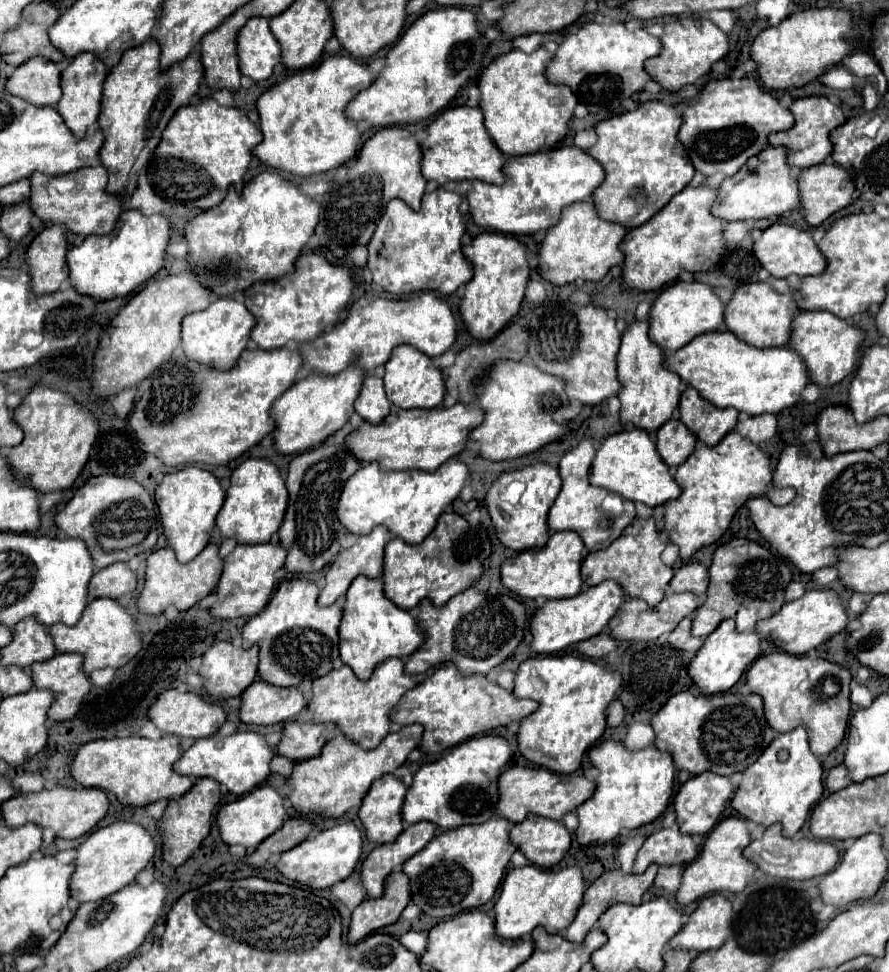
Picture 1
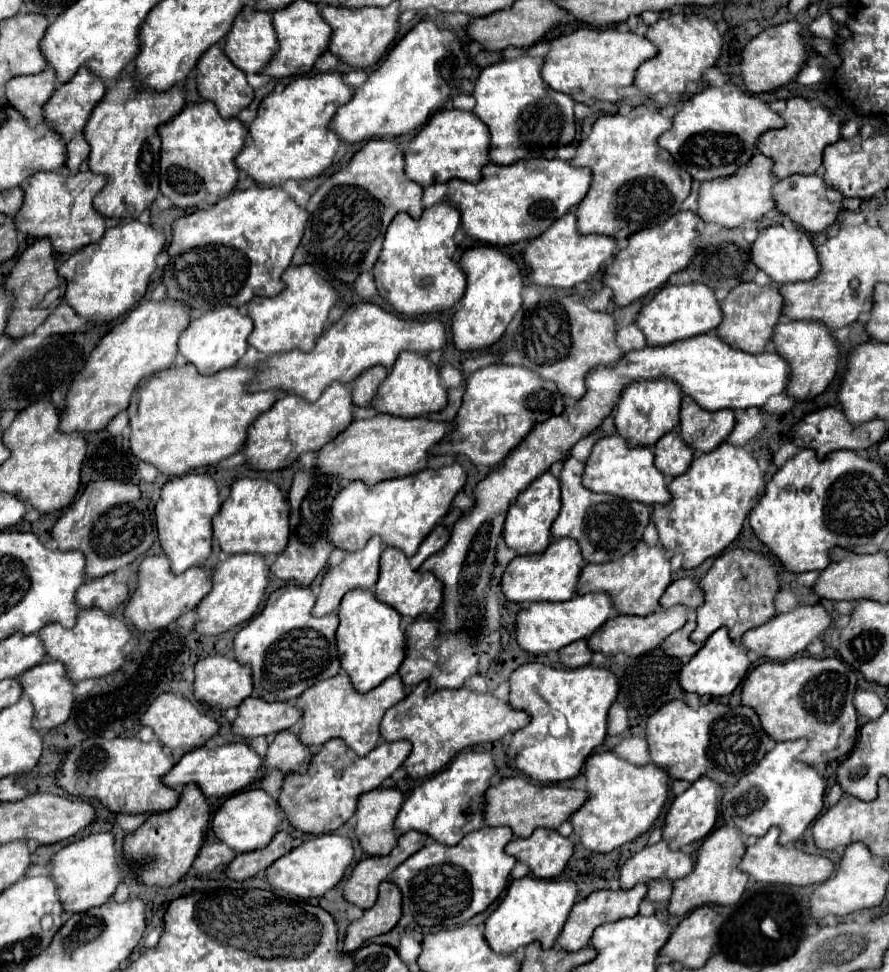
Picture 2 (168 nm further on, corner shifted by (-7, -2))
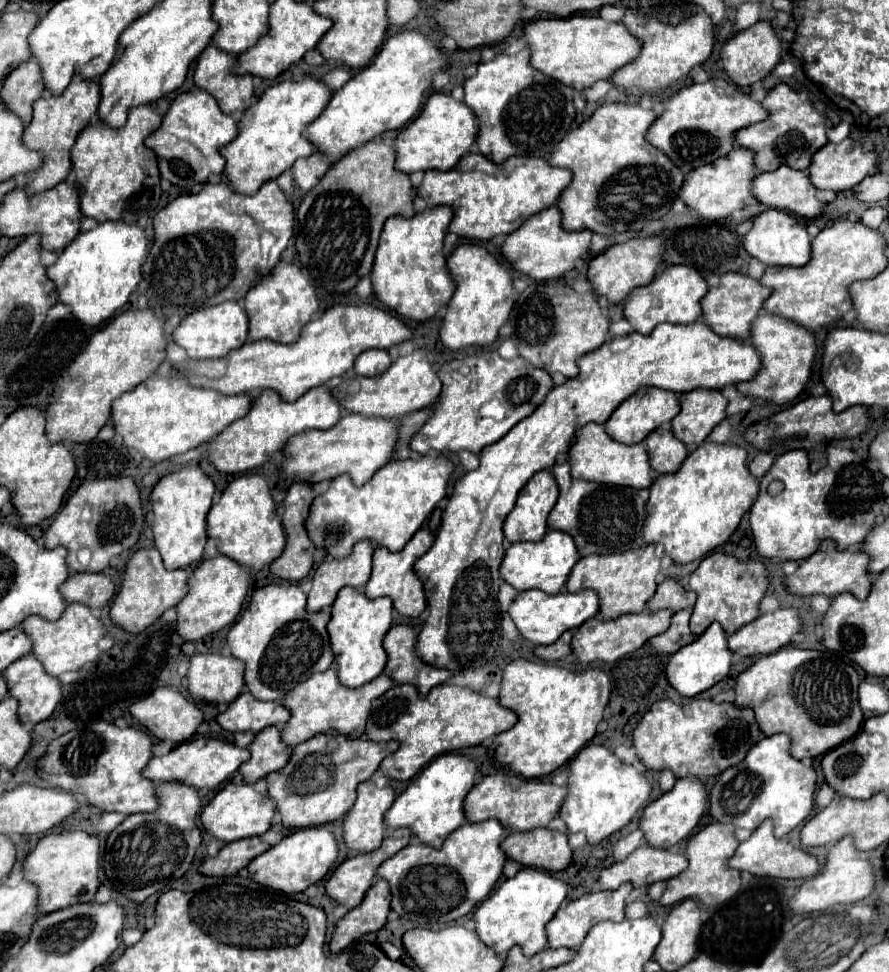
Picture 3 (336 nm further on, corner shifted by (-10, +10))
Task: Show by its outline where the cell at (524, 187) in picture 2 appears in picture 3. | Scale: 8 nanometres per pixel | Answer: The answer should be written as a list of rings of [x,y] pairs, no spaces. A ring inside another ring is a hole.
[[[469,152],[459,164],[447,172],[427,170],[417,196],[433,206],[451,206],[453,220],[447,232],[453,232],[469,240],[491,240],[499,234],[511,234],[529,216],[553,206],[571,182],[571,172],[567,168],[555,168],[543,158],[513,156],[503,164],[495,164],[483,154]]]

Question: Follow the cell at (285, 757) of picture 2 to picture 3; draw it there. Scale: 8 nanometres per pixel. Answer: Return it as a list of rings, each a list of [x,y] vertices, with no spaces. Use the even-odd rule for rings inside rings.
[[[269,726],[257,732],[247,750],[251,752],[251,760],[247,760],[243,768],[239,768],[239,774],[247,784],[255,784],[259,778],[281,770],[291,756],[291,748],[283,744],[277,726]]]

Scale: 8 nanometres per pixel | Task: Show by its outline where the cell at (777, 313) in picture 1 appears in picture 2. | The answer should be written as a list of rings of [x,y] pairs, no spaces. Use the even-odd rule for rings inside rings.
[[[754,282],[748,284],[738,284],[720,304],[724,312],[724,322],[716,328],[716,332],[732,346],[744,350],[744,352],[764,352],[772,340],[774,326],[778,324],[782,316],[782,296],[780,290],[774,284],[766,286],[756,286]]]

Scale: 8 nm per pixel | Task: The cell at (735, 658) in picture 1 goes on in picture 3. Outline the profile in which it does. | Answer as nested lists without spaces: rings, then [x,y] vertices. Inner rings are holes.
[[[713,622],[699,638],[695,638],[695,642],[683,646],[679,652],[671,654],[669,662],[667,662],[667,680],[669,684],[685,698],[693,698],[705,690],[709,690],[713,684],[717,684],[719,680],[723,680],[729,674],[731,668],[731,650],[727,648],[727,636],[723,632],[723,628]]]

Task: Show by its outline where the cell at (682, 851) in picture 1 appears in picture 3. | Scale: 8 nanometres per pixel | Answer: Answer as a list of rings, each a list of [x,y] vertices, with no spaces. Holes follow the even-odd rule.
[[[641,846],[625,860],[603,868],[603,872],[597,878],[597,884],[601,886],[601,890],[615,890],[623,882],[629,882],[633,888],[643,888],[655,882],[675,878],[685,868],[687,858],[681,852]]]

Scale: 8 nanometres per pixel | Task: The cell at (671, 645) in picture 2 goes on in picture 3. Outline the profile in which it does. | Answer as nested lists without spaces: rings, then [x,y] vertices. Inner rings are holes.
[[[691,608],[689,610],[681,610],[675,612],[671,618],[671,626],[667,632],[651,638],[651,646],[659,652],[659,654],[673,654],[677,652],[681,646],[691,644],[695,640],[695,636],[689,630],[689,618],[691,618]]]

